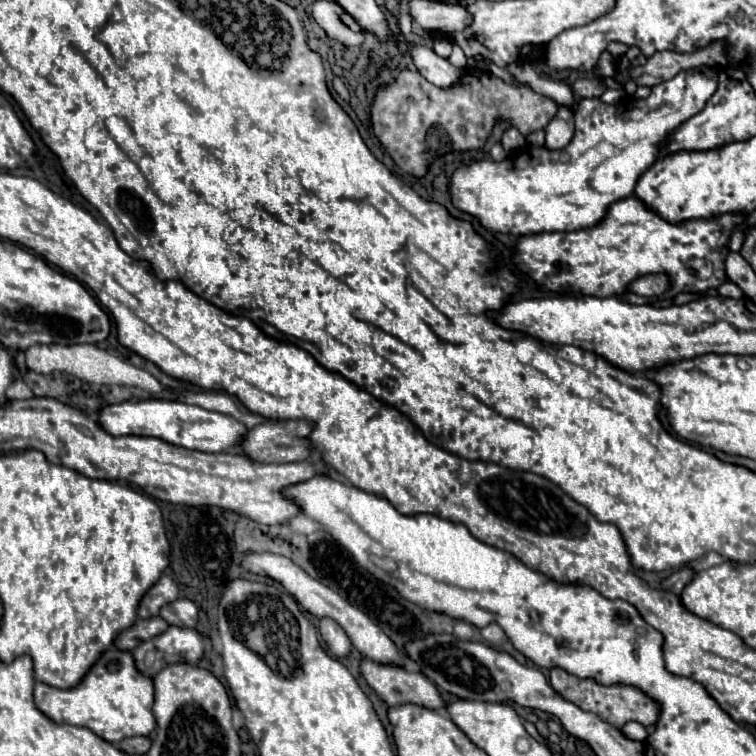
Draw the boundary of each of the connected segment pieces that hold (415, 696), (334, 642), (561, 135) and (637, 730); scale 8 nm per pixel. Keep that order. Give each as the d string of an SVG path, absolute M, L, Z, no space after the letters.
M368 658L362 660L362 674L366 678L366 682L378 692L378 696L388 704L388 706L402 706L402 704L418 704L430 710L442 710L446 708L446 696L430 682L426 680L422 674L414 674L408 672L400 666L382 666L376 664Z
M322 618L320 620L320 634L322 634L322 640L326 642L326 646L330 648L330 652L336 656L336 658L344 658L348 656L352 644L350 644L350 638L346 636L346 632L330 618Z
M560 108L550 124L544 128L546 132L546 148L560 150L564 148L574 134L574 114L568 108Z
M626 722L620 730L622 730L622 734L624 734L626 738L636 740L636 742L644 742L644 740L648 738L646 728L644 728L642 724L638 724L638 722Z

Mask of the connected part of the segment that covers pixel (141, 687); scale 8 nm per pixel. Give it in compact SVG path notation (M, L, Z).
M116 646L108 648L100 660L90 668L86 678L70 690L52 688L48 684L34 684L34 704L56 724L82 726L92 730L106 742L120 742L128 736L148 736L156 728L152 714L152 678L140 674L134 668L134 658L130 652L122 652Z

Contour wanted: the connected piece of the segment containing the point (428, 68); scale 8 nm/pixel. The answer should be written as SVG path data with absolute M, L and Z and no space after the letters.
M406 44L408 46L408 54L412 56L418 72L432 84L440 86L440 88L446 88L450 84L454 84L462 74L464 70L462 68L456 68L452 66L448 60L436 56L430 48L426 46L420 46L420 44Z

